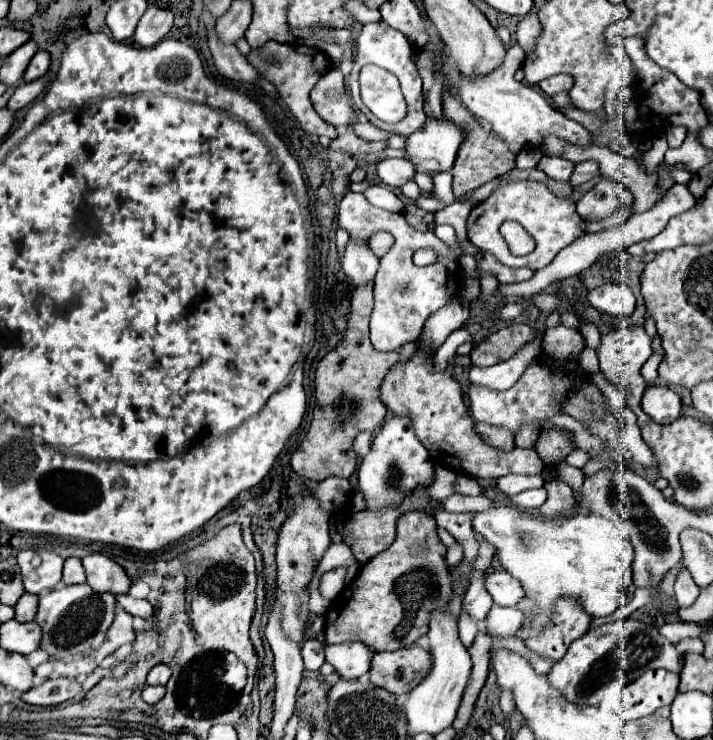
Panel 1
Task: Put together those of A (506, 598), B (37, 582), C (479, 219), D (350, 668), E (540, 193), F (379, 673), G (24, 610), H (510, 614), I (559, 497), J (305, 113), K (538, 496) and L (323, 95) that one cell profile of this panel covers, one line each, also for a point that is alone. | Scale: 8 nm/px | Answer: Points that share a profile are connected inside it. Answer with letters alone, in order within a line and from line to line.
A
B
C E
D
F
G
H
I
J
K
L

